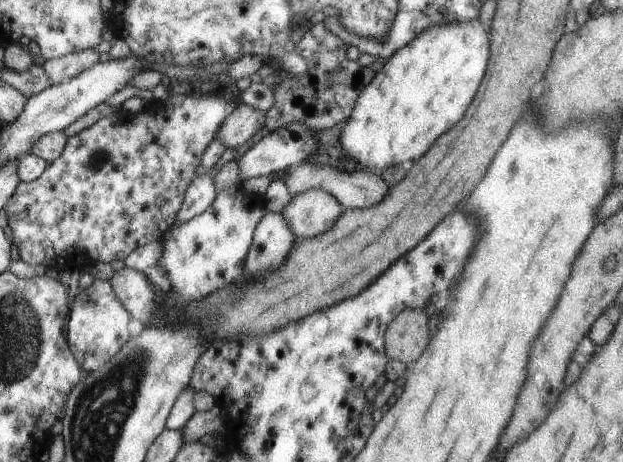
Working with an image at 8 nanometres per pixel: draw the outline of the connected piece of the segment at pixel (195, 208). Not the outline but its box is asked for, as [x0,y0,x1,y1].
[174,175,215,222]

